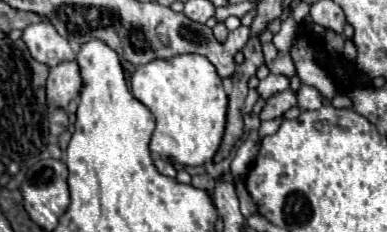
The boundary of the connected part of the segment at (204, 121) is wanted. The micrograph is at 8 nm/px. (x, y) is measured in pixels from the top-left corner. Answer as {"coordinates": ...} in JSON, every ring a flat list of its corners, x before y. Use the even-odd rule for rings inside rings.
{"coordinates":[[183,54,171,60,153,60,131,76,131,94,145,104,157,120,151,152,183,166,203,166,221,144,225,130,227,94,215,66,199,54]]}

